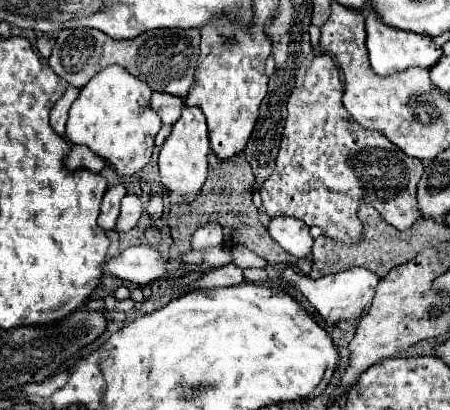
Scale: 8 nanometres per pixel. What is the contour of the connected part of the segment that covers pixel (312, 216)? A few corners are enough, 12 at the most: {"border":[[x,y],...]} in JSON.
{"border":[[317,55],[287,123],[265,211],[359,245],[359,199],[403,231],[419,159],[343,107]]}

